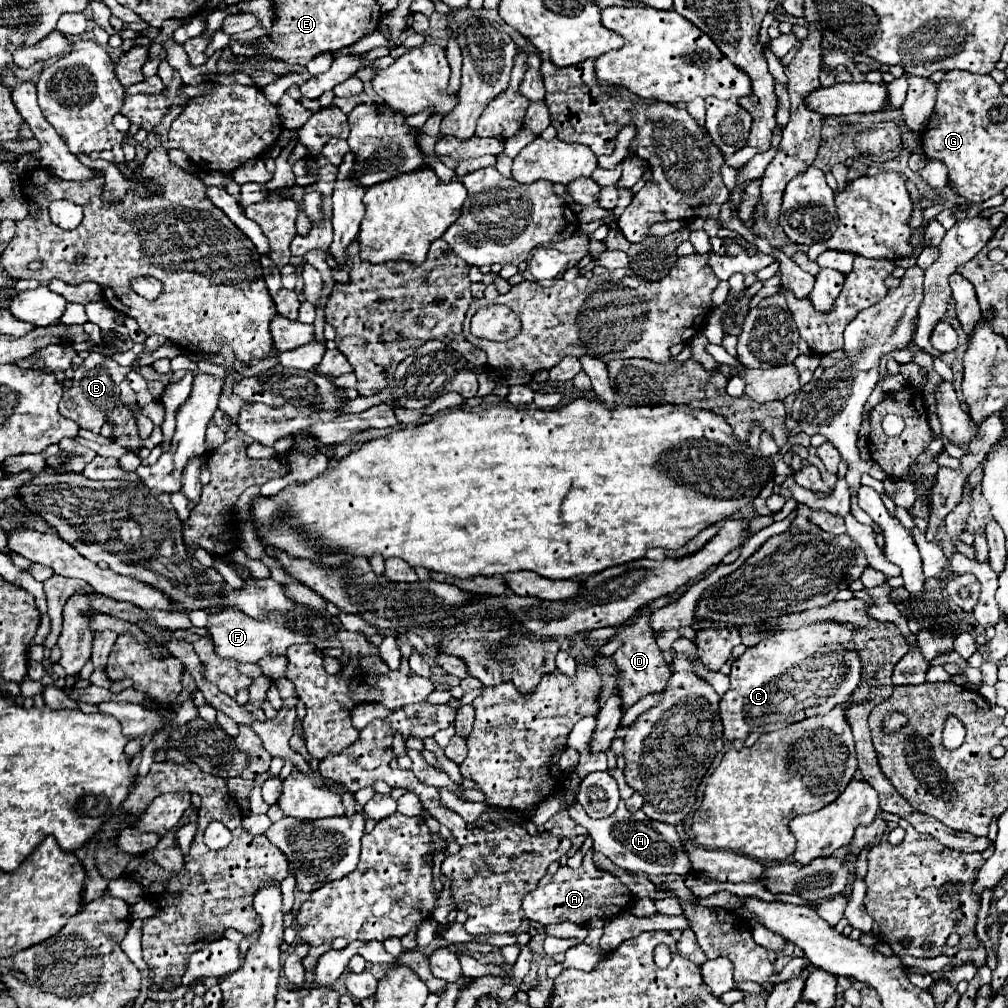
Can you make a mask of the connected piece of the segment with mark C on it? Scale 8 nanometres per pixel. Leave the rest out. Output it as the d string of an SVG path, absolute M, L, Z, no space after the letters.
M813 622L797 630L765 636L731 664L731 688L721 696L719 716L727 740L745 740L749 732L765 734L809 716L827 714L861 684L861 660L851 650L855 628L843 622Z

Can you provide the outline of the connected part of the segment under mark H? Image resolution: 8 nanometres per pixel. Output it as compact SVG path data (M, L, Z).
M575 802L571 804L569 814L579 826L587 828L589 836L593 838L593 850L603 852L613 864L617 864L623 870L643 872L643 874L681 874L681 876L691 872L691 862L681 846L675 826L651 820L643 810L629 812L627 806L621 802L615 814L603 820L595 820L587 816L581 804Z

